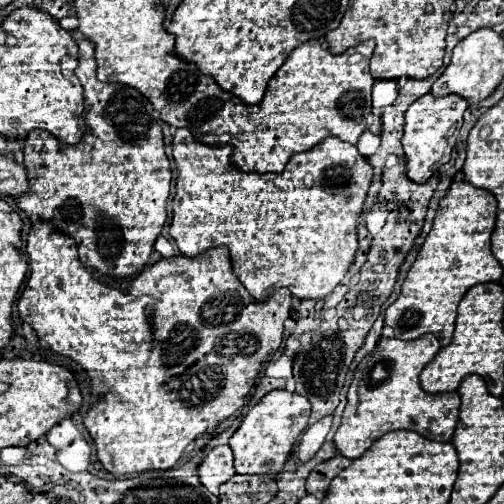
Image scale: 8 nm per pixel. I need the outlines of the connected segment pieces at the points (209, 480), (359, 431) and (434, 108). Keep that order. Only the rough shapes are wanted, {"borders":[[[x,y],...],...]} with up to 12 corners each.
{"borders":[[[230,445],[214,447],[198,475],[210,493],[236,475]],[[382,337],[360,361],[334,445],[360,457],[410,429],[452,439],[460,395],[424,393],[440,343]],[[426,93],[408,107],[408,177],[450,161],[470,103]]]}

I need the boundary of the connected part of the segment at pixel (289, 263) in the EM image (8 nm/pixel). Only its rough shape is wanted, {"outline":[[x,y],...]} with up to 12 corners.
{"outline":[[176,131],[170,235],[258,301],[324,299],[374,177],[328,137],[280,174]]}

